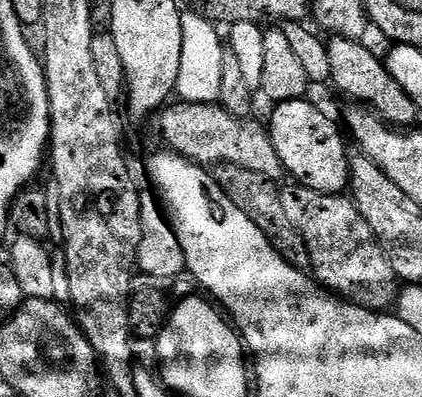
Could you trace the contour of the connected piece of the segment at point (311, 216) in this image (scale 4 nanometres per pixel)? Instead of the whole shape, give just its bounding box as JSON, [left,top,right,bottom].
[280,182,398,310]

